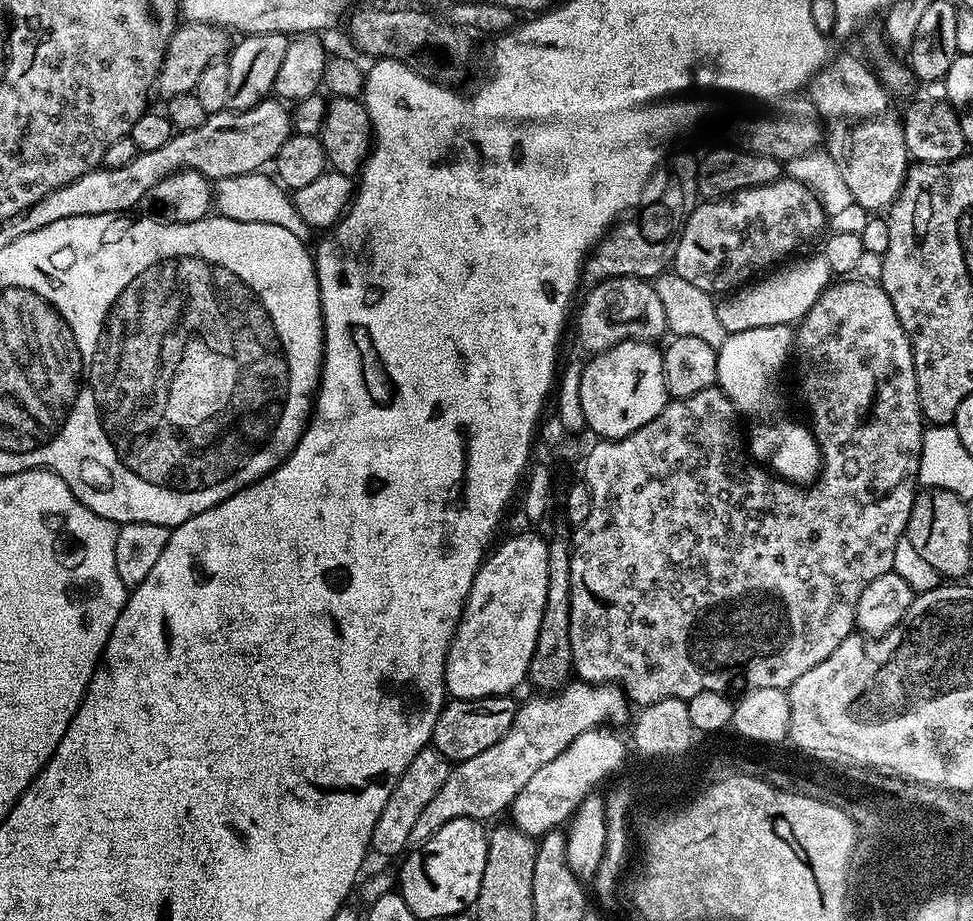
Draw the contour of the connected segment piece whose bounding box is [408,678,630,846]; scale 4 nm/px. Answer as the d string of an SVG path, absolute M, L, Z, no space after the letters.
M579 678L565 684L559 692L532 695L536 696L530 697L525 704L521 703L517 707L514 722L510 722L510 730L506 730L506 734L502 734L502 738L498 738L498 742L494 742L490 750L482 750L482 754L474 754L474 758L461 760L453 767L446 782L442 782L442 790L438 790L438 794L430 798L426 810L418 814L418 822L414 822L414 830L410 830L409 845L415 846L426 842L426 838L442 830L442 826L454 818L470 818L488 822L491 816L498 815L503 808L505 811L518 794L518 790L522 790L522 786L530 782L530 777L537 770L542 770L546 762L554 762L554 758L558 758L558 754L562 754L562 750L566 750L566 746L570 746L570 742L578 738L578 734L586 734L591 728L601 726L620 726L616 724L622 723L627 718L628 707L630 707L630 701L620 685L587 684L585 680Z

